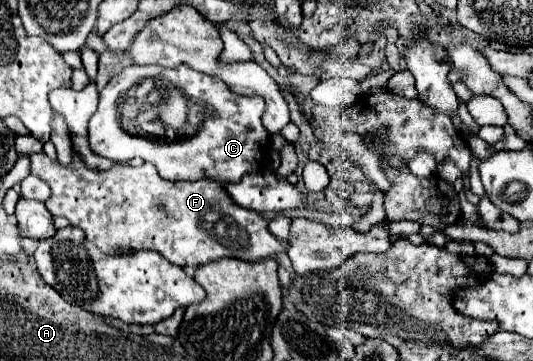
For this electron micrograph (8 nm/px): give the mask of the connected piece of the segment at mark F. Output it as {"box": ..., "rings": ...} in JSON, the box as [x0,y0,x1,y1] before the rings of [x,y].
{"box":[31,150,285,268],"rings":[[[75,150],[71,166],[61,166],[47,154],[31,154],[31,174],[51,188],[51,196],[45,202],[47,210],[81,228],[85,238],[103,250],[103,254],[123,256],[139,250],[155,250],[171,264],[185,268],[219,258],[255,262],[275,258],[277,252],[285,250],[267,230],[267,220],[259,212],[231,202],[223,182],[211,178],[169,182],[149,162],[143,166],[113,164],[109,170],[93,170]]]}

